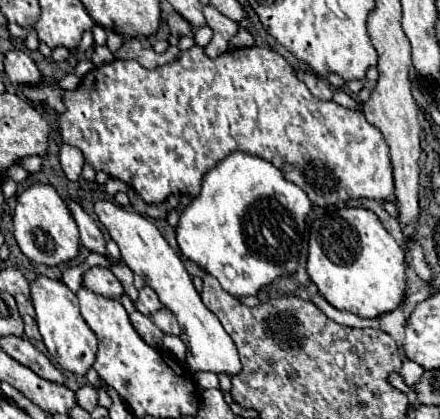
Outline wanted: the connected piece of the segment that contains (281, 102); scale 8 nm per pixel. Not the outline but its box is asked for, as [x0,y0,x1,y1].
[58,46,394,206]

